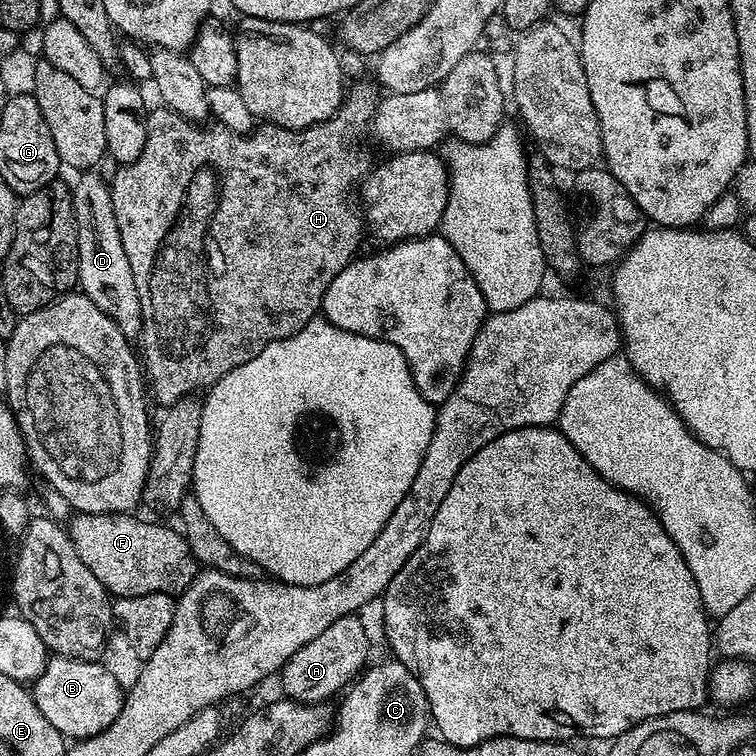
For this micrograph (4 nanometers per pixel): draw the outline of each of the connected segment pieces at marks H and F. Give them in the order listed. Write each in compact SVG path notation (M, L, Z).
M360 80L353 88L351 85L347 89L343 104L329 120L323 120L309 128L283 128L277 124L261 123L247 134L219 126L204 128L208 126L182 118L182 114L163 106L156 106L156 109L153 107L149 111L146 146L142 146L142 154L138 154L134 162L115 169L117 172L110 176L110 187L118 234L122 234L122 247L126 249L126 258L130 258L130 270L134 270L134 286L138 286L138 298L142 302L144 324L138 337L142 368L146 373L151 399L153 396L160 406L167 406L184 396L199 393L199 388L211 388L226 374L230 374L230 370L242 366L242 362L250 362L250 358L254 358L254 354L261 352L267 344L285 340L317 319L330 282L334 282L334 278L346 265L353 263L354 257L361 251L360 239L366 236L365 221L354 203L354 186L359 185L370 171L368 156L359 152L359 148L360 139L369 131L372 116L376 112L376 92L378 93L378 88L375 83L367 84Z
M76 512L68 522L66 531L74 542L74 550L78 550L78 558L90 566L94 578L98 578L98 582L102 582L102 586L113 597L155 592L179 594L190 586L198 571L188 543L175 527L151 524L127 512Z

